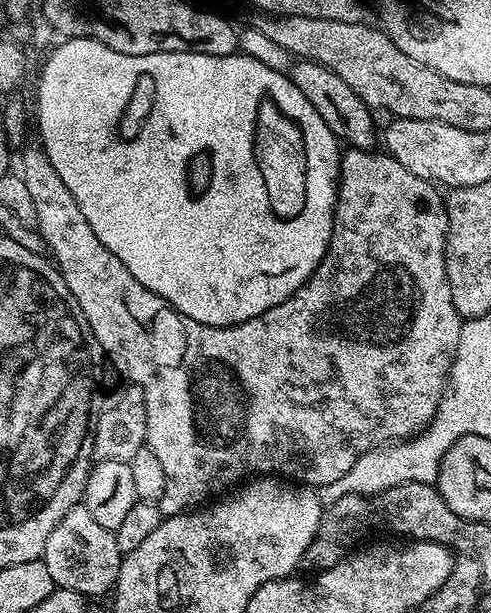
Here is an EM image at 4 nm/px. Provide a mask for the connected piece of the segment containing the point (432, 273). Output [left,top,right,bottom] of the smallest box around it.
[21,147,463,518]

